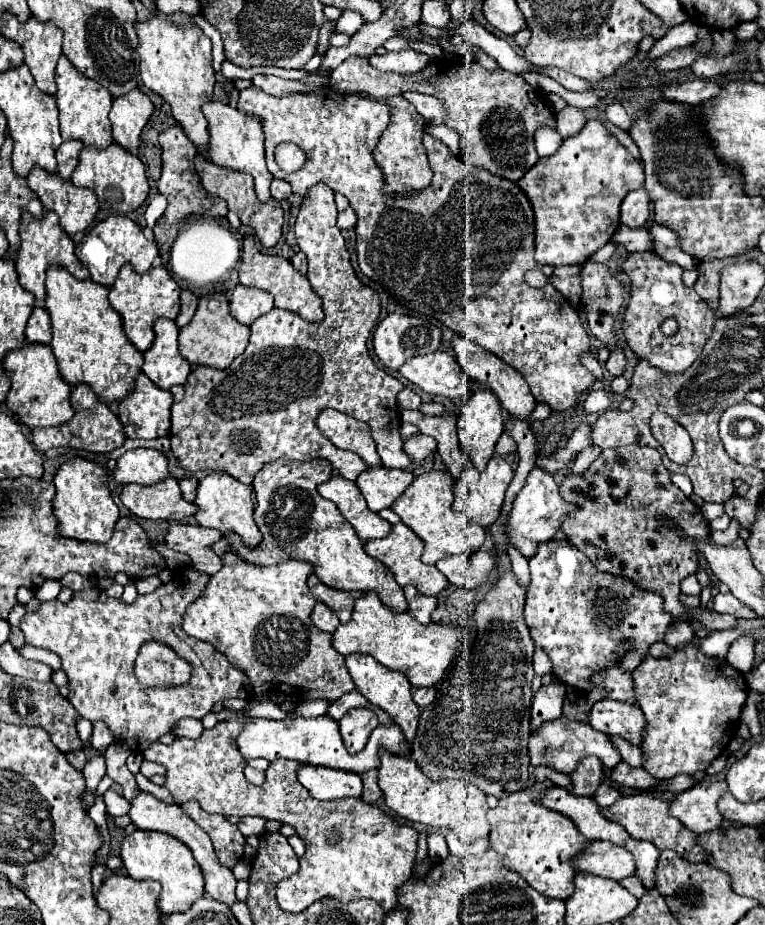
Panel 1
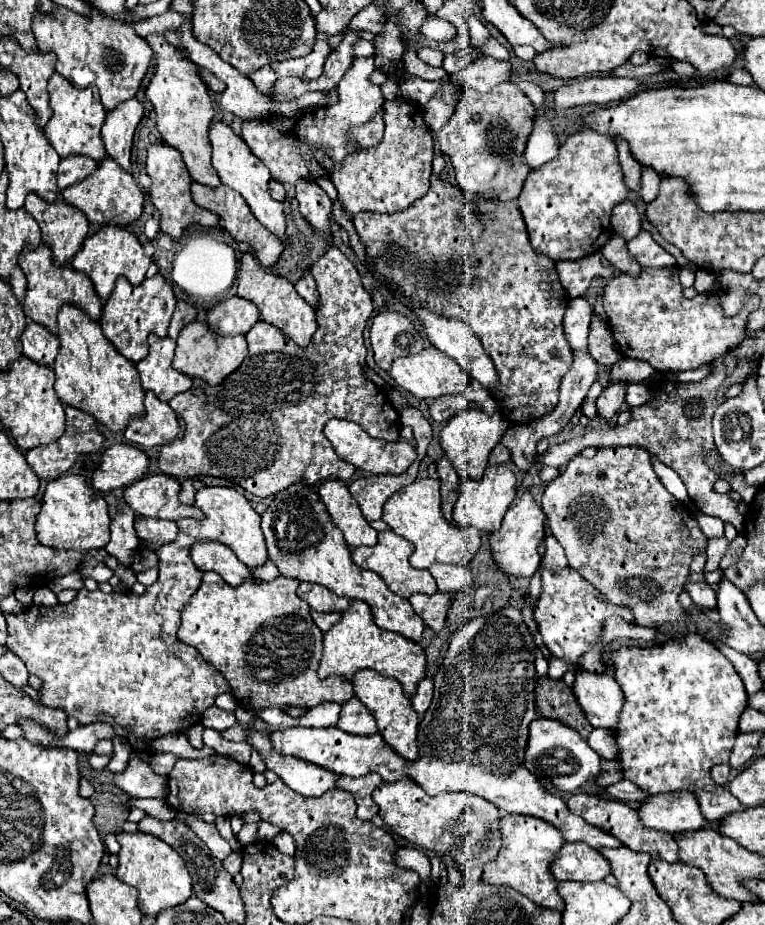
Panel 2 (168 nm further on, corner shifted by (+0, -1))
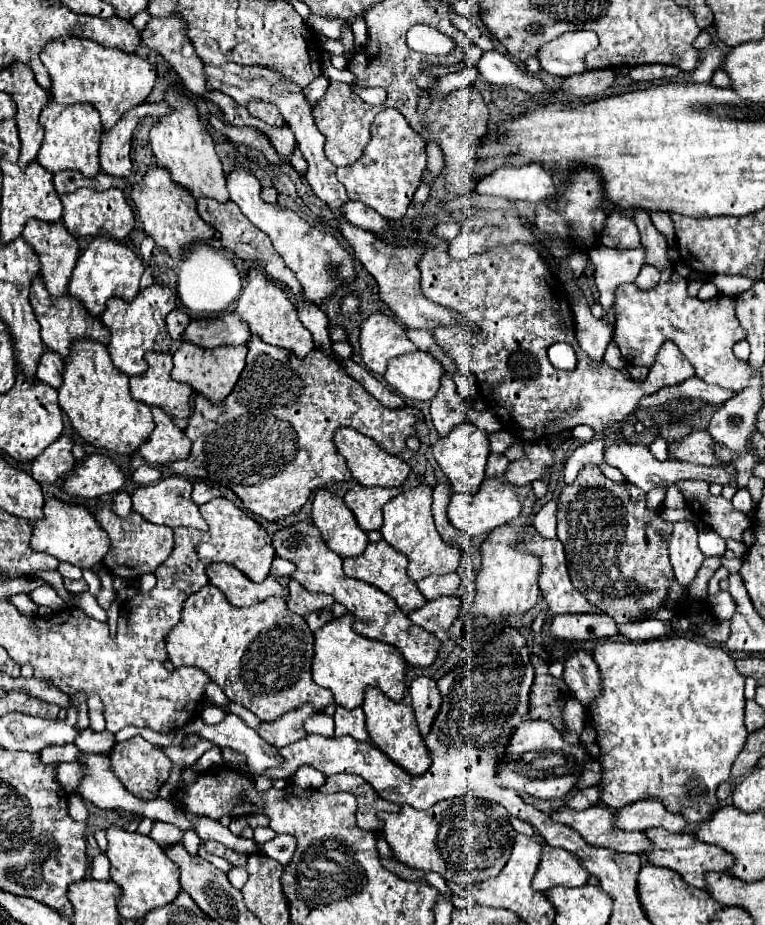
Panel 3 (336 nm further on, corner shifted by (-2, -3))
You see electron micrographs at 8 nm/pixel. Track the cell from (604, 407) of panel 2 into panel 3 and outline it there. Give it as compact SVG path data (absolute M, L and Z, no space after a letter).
M586 465L574 483L564 485L558 495L558 539L564 545L568 571L574 587L596 605L602 613L608 613L618 625L628 621L642 621L646 613L656 613L664 607L674 571L668 555L672 539L672 523L662 517L662 507L650 509L646 505L646 491L632 483L614 483L604 477L598 465Z

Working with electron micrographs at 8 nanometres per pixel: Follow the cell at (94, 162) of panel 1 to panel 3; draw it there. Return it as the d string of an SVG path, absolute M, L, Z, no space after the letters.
M90 187L78 189L74 193L64 193L60 195L62 205L64 205L64 213L62 213L62 223L66 225L66 229L70 233L74 233L76 237L112 237L112 239L124 239L132 229L134 229L134 211L130 201L126 199L124 191L118 187L110 187L106 191L96 191Z

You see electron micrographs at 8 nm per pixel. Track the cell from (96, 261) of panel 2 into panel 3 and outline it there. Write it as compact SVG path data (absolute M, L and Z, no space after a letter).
M94 237L92 243L86 247L86 251L78 257L74 273L70 277L68 293L82 299L88 313L100 317L110 297L132 299L140 291L142 273L144 273L144 263L130 247L110 237Z

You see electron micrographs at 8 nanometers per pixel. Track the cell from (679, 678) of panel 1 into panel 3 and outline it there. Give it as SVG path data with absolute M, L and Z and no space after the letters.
M666 637L666 639L654 639L654 641L626 641L626 643L604 641L604 643L598 643L592 657L600 667L604 693L598 699L598 705L594 705L594 709L586 711L588 717L586 717L586 729L582 733L582 745L594 759L598 759L602 763L602 769L604 769L602 783L600 783L602 803L606 803L612 809L622 809L640 799L658 799L666 805L666 809L686 815L690 823L700 823L700 821L706 821L708 817L712 817L712 813L718 809L716 787L722 781L730 779L732 763L734 763L736 755L742 751L744 741L748 737L748 731L744 727L744 705L746 705L744 677L738 673L734 659L720 647L712 647L694 637Z

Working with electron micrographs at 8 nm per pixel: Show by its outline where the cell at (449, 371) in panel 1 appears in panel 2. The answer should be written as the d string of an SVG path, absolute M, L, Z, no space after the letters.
M426 347L424 351L416 353L416 355L408 355L408 357L398 357L392 363L392 369L388 371L388 375L396 381L398 387L402 387L404 391L412 393L418 399L426 399L426 401L434 401L442 395L448 393L464 393L470 377L462 371L462 367L448 359L444 353L436 351L434 347Z

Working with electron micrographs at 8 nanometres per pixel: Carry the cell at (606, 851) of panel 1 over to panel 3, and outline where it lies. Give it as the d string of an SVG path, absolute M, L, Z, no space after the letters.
M550 845L542 849L542 861L534 877L534 889L546 891L556 885L582 887L588 883L588 879L590 873L574 853Z

